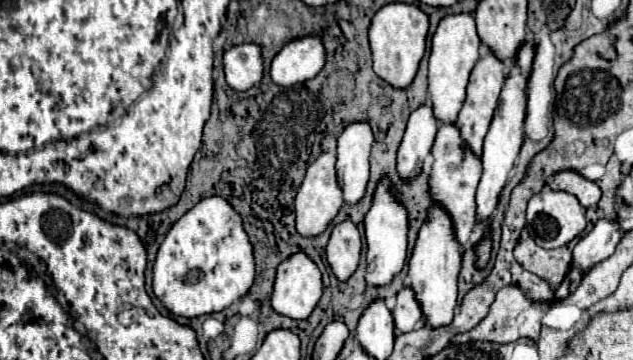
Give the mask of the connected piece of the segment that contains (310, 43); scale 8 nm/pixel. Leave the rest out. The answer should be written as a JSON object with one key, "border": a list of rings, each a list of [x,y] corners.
{"border":[[[318,36],[290,40],[272,60],[270,76],[278,86],[294,86],[314,78],[326,64],[326,50]]]}

